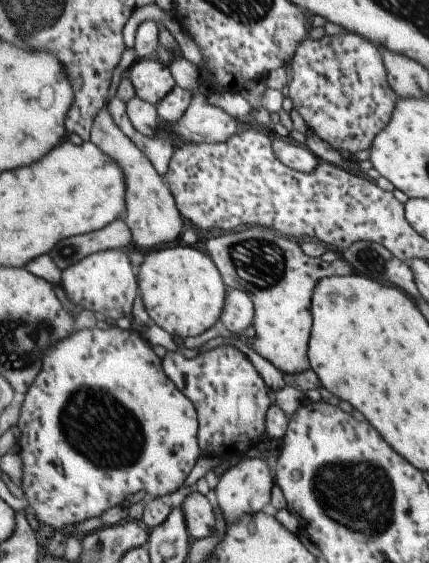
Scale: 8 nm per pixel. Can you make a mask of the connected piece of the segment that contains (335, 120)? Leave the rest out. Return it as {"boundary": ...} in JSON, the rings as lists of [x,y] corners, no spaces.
{"boundary":[[[347,32],[338,36],[325,35],[317,40],[305,37],[296,45],[288,66],[291,68],[291,78],[287,79],[287,95],[292,101],[292,107],[306,123],[309,133],[317,135],[342,156],[369,150],[375,134],[391,119],[397,99],[397,94],[387,83],[380,51],[359,35]]]}

